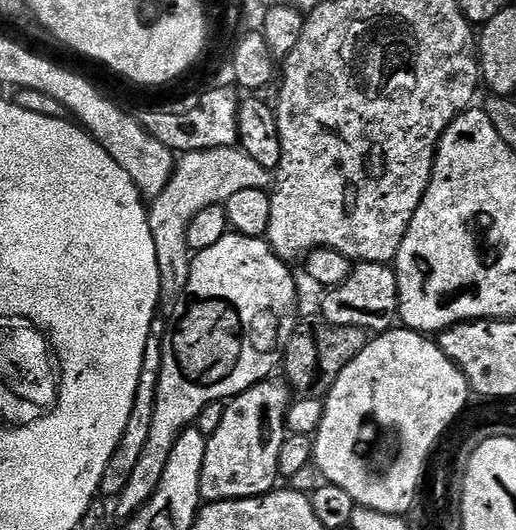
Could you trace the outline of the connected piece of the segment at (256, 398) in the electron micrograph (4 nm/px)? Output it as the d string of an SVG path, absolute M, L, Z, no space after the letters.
M263 381L255 387L250 387L236 398L225 404L226 412L218 423L218 428L206 440L204 453L204 469L200 477L200 493L206 503L223 503L225 499L254 499L258 495L267 495L275 490L279 482L278 462L280 461L281 447L288 436L287 412L292 404L292 395L282 383Z

